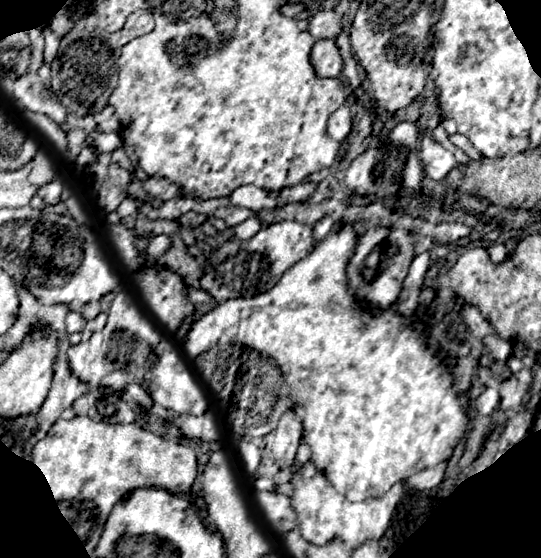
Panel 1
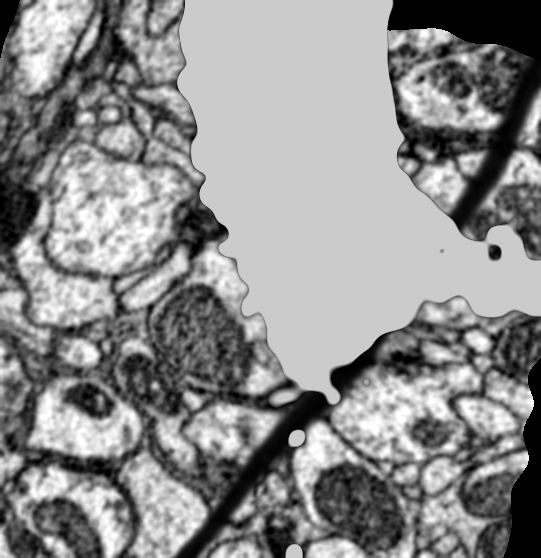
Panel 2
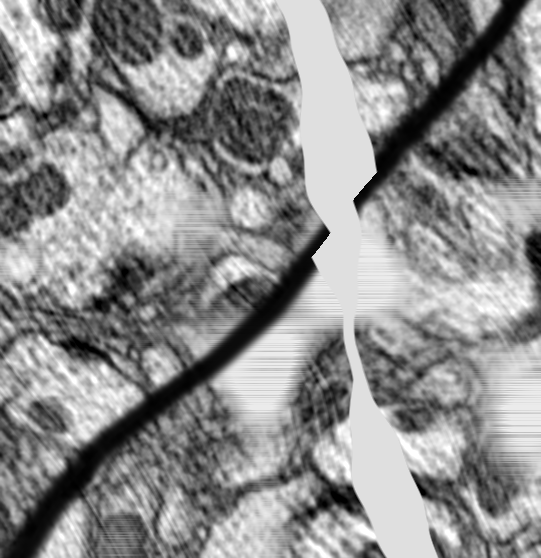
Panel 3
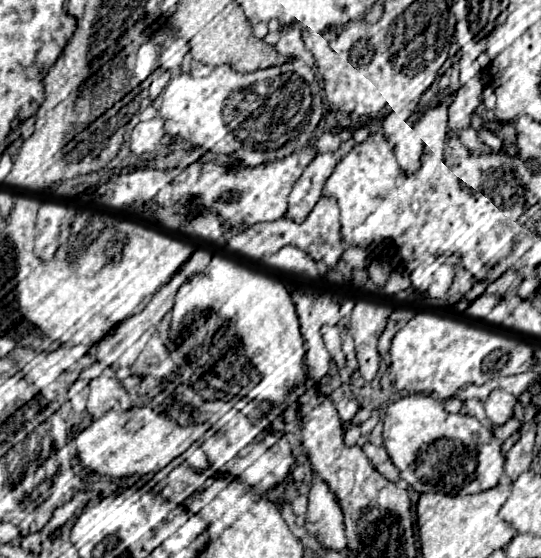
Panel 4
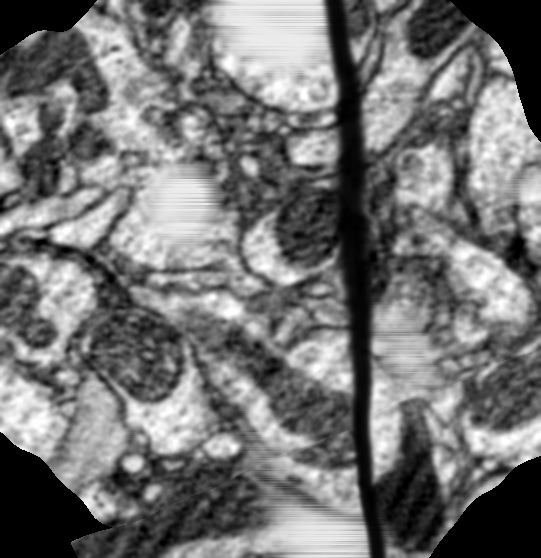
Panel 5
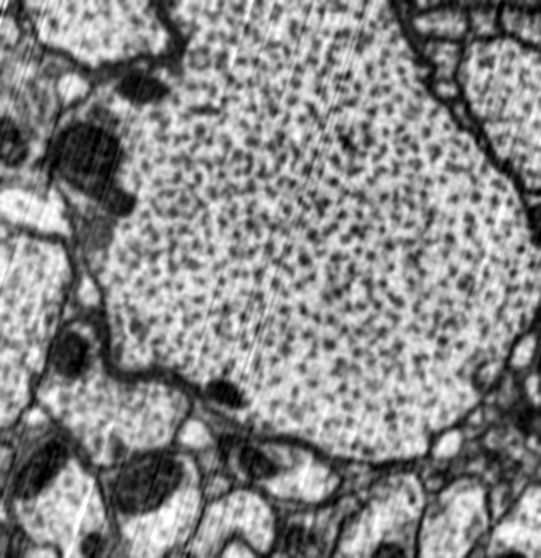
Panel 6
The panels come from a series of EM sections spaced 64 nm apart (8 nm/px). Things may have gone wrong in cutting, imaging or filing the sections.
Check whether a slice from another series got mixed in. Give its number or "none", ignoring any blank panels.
6

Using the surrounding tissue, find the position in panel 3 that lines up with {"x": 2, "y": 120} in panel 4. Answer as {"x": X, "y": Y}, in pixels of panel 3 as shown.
{"x": 527, "y": 81}

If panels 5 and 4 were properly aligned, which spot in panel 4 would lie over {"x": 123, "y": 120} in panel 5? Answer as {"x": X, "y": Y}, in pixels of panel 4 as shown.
{"x": 480, "y": 213}

